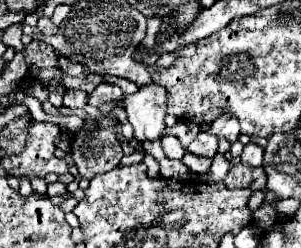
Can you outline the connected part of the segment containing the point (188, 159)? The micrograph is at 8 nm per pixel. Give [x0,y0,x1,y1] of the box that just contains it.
[182,151,212,173]

